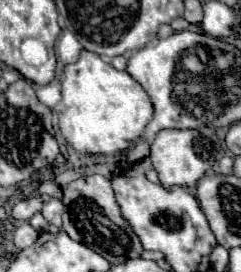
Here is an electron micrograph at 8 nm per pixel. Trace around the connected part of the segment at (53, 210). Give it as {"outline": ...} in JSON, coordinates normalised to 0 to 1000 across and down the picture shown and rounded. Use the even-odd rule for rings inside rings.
{"outline":[[[212,728],[203,743],[178,750],[170,787],[187,794],[187,809],[220,831],[253,831],[253,787],[261,787],[261,743],[245,728]]]}

